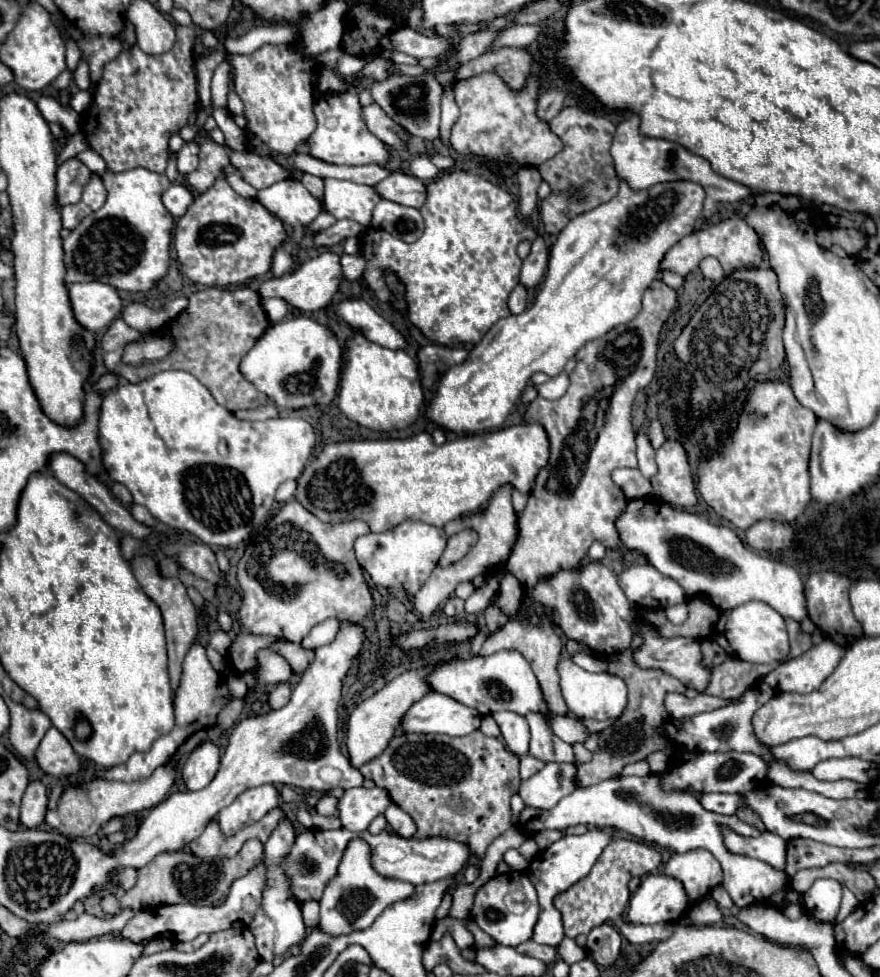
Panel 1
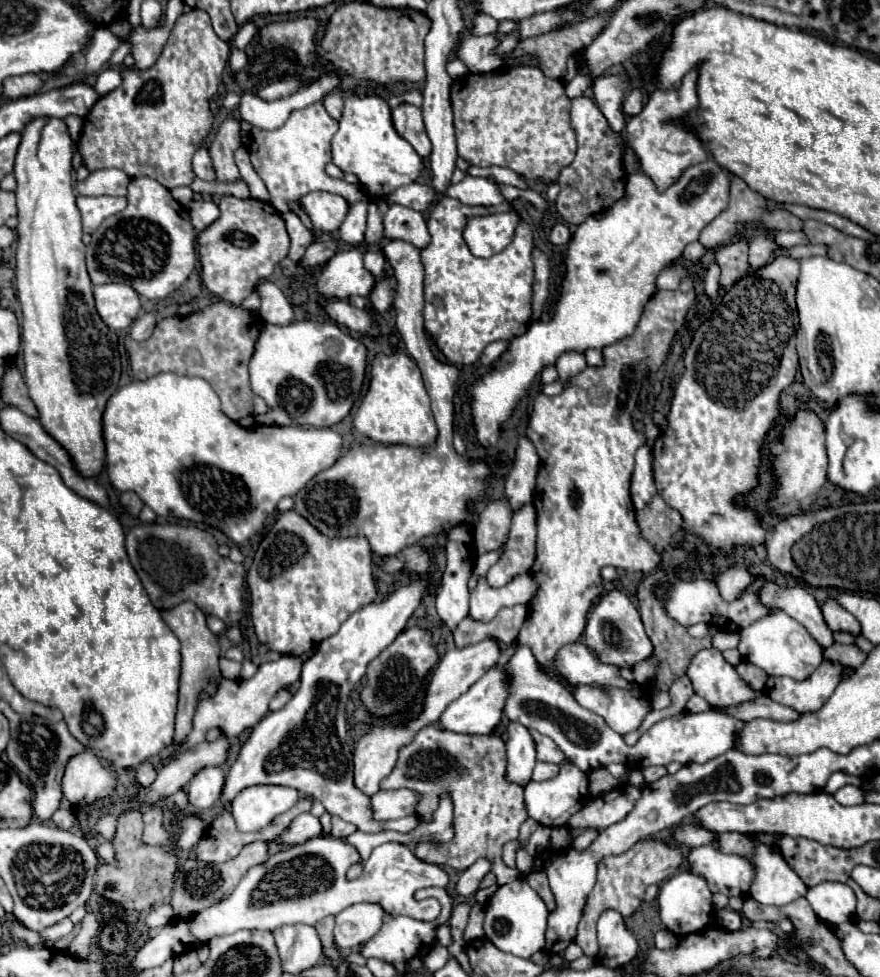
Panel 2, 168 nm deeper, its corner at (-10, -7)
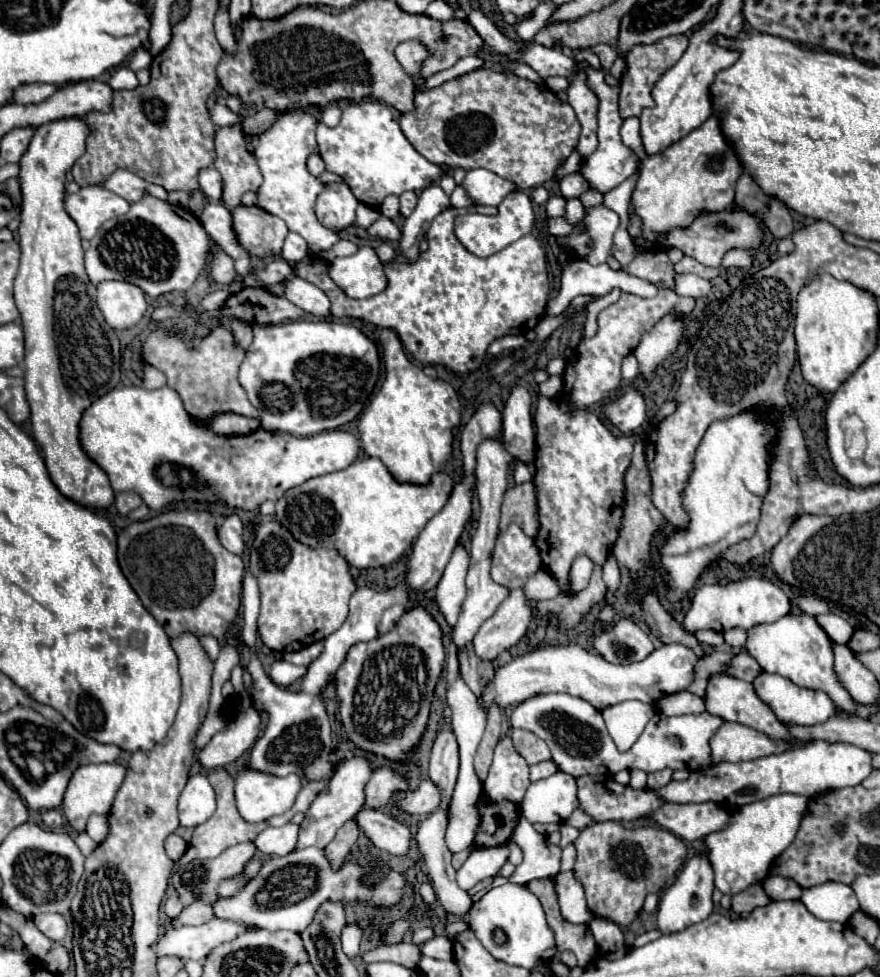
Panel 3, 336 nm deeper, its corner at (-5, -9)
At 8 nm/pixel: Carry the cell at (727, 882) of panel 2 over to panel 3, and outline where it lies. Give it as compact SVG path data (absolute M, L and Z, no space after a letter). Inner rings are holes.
M786 793L754 801L734 811L724 829L714 831L704 839L708 849L708 859L714 867L716 887L722 893L736 895L748 885L764 881L772 861L794 841L798 825L806 813L806 807L808 807L808 797Z

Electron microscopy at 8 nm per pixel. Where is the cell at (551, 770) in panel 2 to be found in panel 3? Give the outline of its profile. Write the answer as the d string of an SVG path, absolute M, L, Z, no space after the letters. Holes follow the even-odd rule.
M542 761L542 763L536 763L530 767L530 781L540 781L540 779L546 779L550 775L554 775L558 771L556 763L554 761Z

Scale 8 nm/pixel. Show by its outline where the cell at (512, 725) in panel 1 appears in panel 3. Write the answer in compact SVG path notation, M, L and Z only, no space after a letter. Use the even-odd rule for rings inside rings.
M502 737L496 745L488 779L484 781L484 795L490 797L490 801L510 801L520 805L528 785L526 759L516 753L510 737Z

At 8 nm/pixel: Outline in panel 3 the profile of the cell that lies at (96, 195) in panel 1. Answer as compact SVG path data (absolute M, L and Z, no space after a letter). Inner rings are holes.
M102 185L82 187L78 193L68 195L64 201L66 213L74 219L80 229L82 239L92 239L98 227L130 209L130 203L116 193L104 189Z

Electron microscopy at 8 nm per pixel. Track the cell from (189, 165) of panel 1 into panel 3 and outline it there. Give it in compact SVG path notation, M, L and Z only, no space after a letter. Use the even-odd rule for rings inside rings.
M214 167L200 171L200 187L206 193L206 197L220 201L222 199L222 177Z

